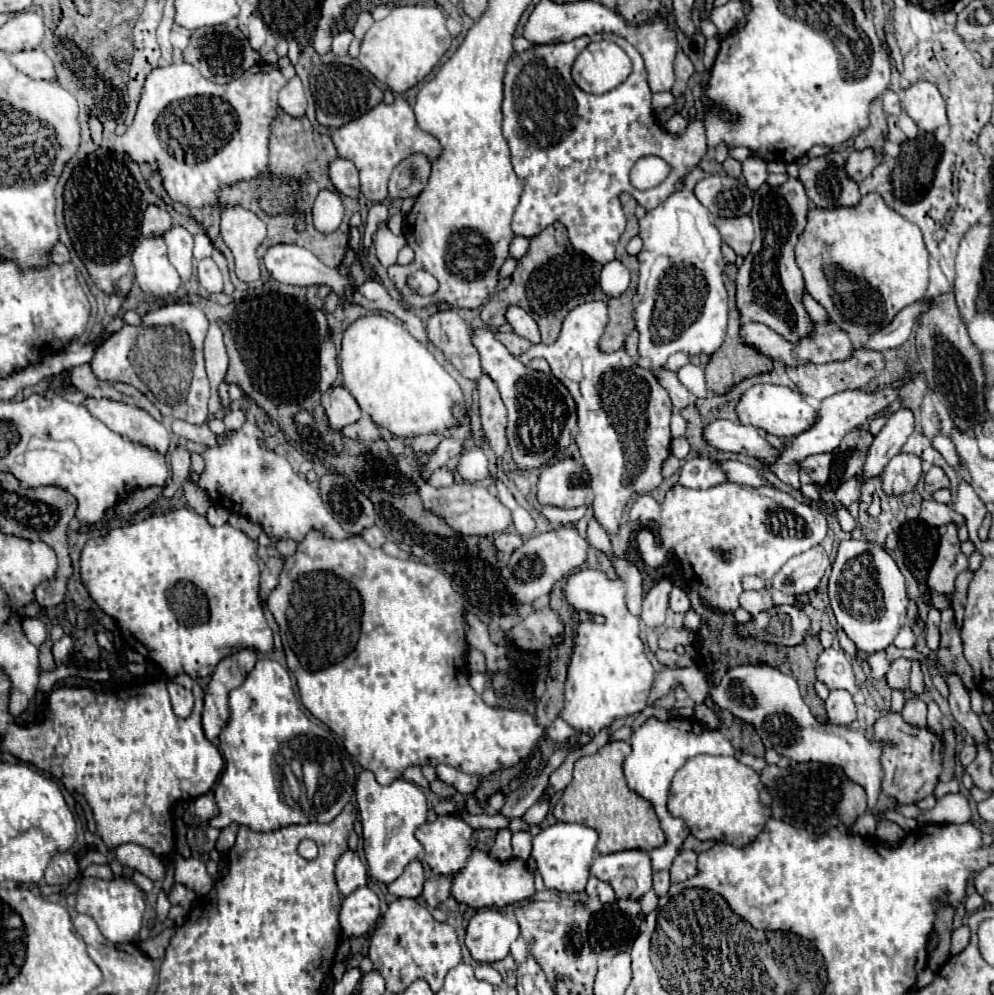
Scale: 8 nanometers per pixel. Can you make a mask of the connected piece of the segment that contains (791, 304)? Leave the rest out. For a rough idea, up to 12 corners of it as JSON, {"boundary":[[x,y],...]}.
{"boundary":[[803,183],[755,193],[737,307],[789,343],[813,337],[795,243]]}

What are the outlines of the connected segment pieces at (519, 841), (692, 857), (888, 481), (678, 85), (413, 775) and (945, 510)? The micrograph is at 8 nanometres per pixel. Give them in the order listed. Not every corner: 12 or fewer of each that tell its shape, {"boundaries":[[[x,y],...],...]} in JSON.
{"boundaries":[[[513,835],[513,855],[529,859],[531,835]],[[681,851],[671,865],[671,883],[697,873],[697,853]],[[895,455],[881,473],[887,495],[915,489],[921,477],[921,459]],[[683,51],[675,57],[675,85],[671,93],[679,97],[693,75],[691,59]],[[409,767],[403,773],[407,781],[429,789],[429,781],[419,767]],[[923,501],[921,517],[933,527],[963,523],[949,505]]]}

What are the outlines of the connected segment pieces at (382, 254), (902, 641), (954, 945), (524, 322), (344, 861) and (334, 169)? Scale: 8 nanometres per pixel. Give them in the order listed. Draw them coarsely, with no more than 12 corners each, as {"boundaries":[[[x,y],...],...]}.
{"boundaries":[[[387,227],[379,235],[379,261],[393,265],[407,245],[403,235]],[[903,627],[893,641],[899,649],[915,647],[915,635]],[[961,925],[951,935],[951,955],[969,945],[969,927]],[[511,305],[505,313],[513,331],[531,343],[541,343],[533,317]],[[357,851],[339,857],[335,879],[341,895],[367,883]],[[349,159],[329,165],[335,189],[345,197],[359,195],[359,175]]]}

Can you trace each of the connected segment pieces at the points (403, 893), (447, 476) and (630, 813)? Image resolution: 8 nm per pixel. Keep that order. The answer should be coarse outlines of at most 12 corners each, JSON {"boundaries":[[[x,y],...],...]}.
{"boundaries":[[[415,859],[387,885],[395,897],[421,895],[423,865]],[[439,469],[429,477],[433,487],[451,485],[453,471]],[[625,741],[575,761],[557,821],[599,833],[601,855],[665,843],[629,789]]]}

